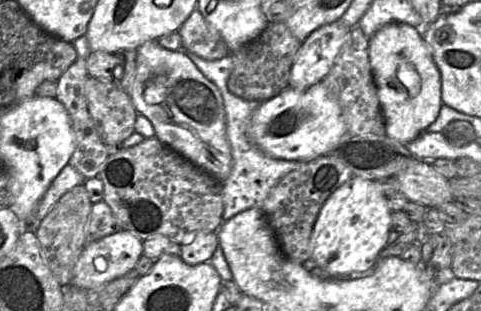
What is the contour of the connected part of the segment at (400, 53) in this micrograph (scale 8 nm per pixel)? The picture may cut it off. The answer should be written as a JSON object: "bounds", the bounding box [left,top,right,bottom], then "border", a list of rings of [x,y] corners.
{"bounds":[369,22,441,144],"border":[[[393,22],[383,26],[371,38],[369,45],[371,72],[376,85],[386,135],[402,144],[414,140],[438,117],[441,106],[441,74],[434,61],[433,52],[424,40],[422,28]]]}

